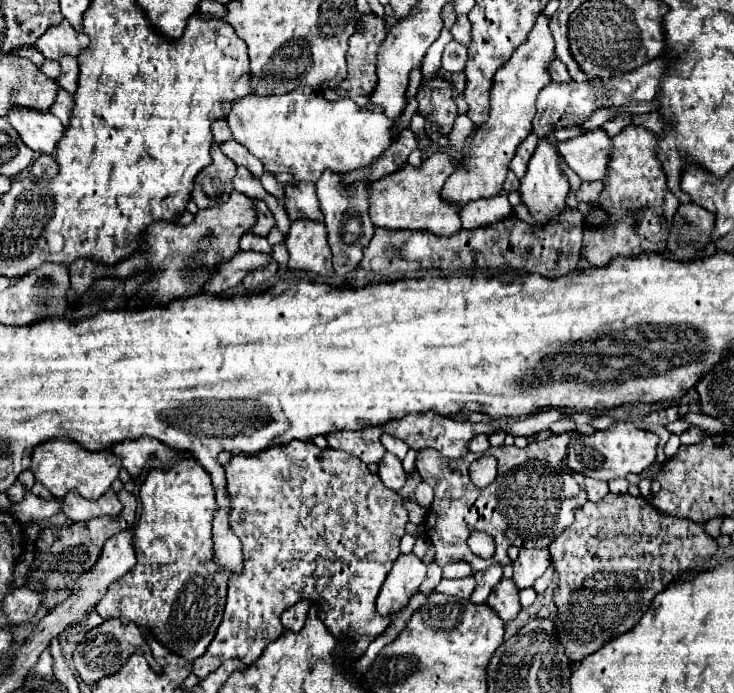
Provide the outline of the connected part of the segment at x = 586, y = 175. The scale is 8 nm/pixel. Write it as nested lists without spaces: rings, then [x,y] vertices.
[[[595,129],[559,143],[559,153],[583,181],[601,181],[609,163],[609,147],[611,137],[603,129]]]

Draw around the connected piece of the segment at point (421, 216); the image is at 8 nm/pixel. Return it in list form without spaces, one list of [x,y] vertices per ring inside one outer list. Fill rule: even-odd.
[[[439,151],[429,155],[421,167],[411,167],[411,165],[403,165],[397,173],[387,175],[379,181],[373,181],[367,187],[367,195],[369,195],[369,217],[373,221],[375,227],[383,227],[389,231],[397,231],[397,229],[425,229],[431,231],[435,235],[453,235],[457,233],[457,229],[461,229],[461,219],[459,219],[459,207],[447,205],[439,195],[441,195],[441,187],[447,181],[447,177],[451,175],[451,171],[455,171],[457,161],[451,159],[447,153]]]

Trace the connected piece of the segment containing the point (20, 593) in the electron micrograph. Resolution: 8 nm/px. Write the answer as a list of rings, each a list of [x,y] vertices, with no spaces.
[[[23,585],[5,597],[5,615],[9,615],[11,625],[19,625],[39,611],[43,603],[39,593],[41,591],[37,591],[37,587]]]

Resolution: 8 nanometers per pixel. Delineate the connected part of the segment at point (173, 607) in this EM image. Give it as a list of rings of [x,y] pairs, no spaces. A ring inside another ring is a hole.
[[[183,459],[167,471],[161,469],[149,471],[145,483],[139,487],[139,497],[141,517],[133,533],[137,565],[133,567],[133,571],[119,579],[119,585],[109,585],[107,593],[95,605],[95,611],[103,619],[121,619],[123,623],[133,621],[139,625],[139,629],[151,631],[151,635],[161,645],[165,645],[173,655],[179,655],[187,661],[195,661],[207,651],[223,619],[229,579],[221,575],[223,567],[215,563],[213,553],[211,521],[217,511],[217,503],[211,477],[195,459]]]

